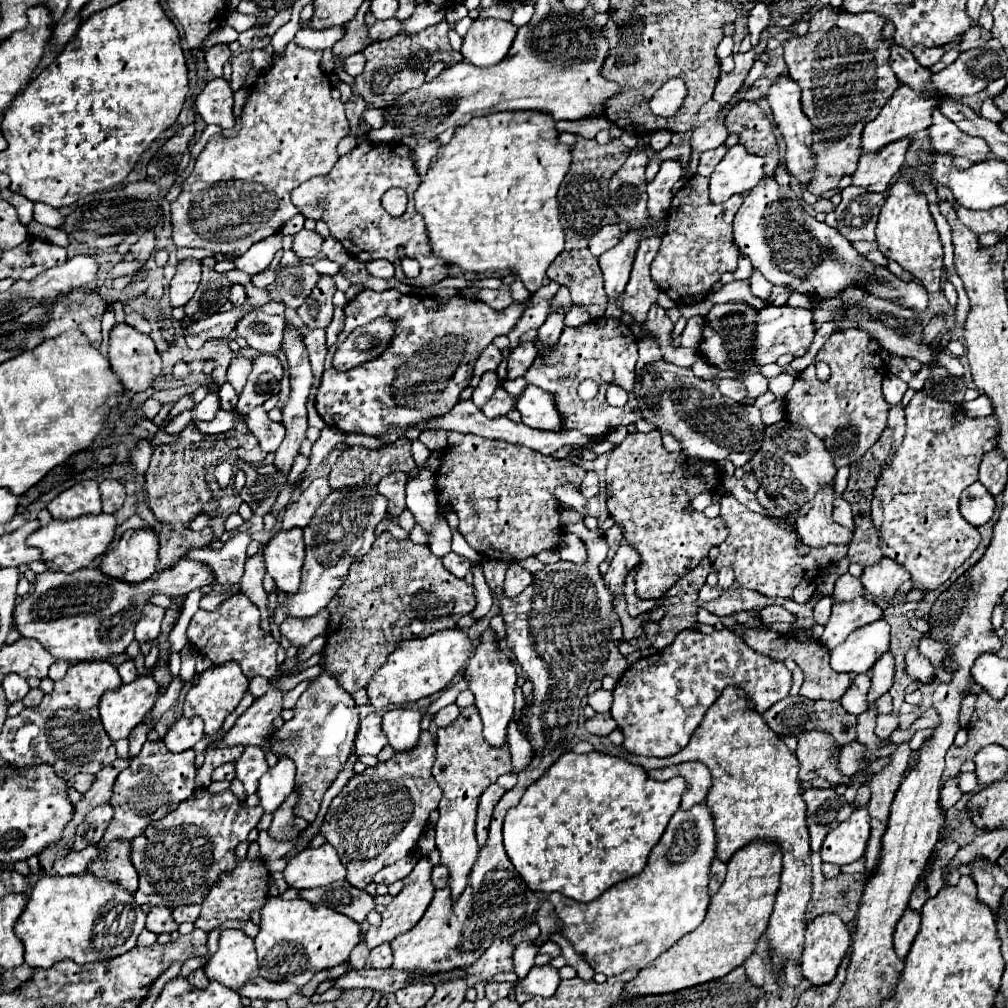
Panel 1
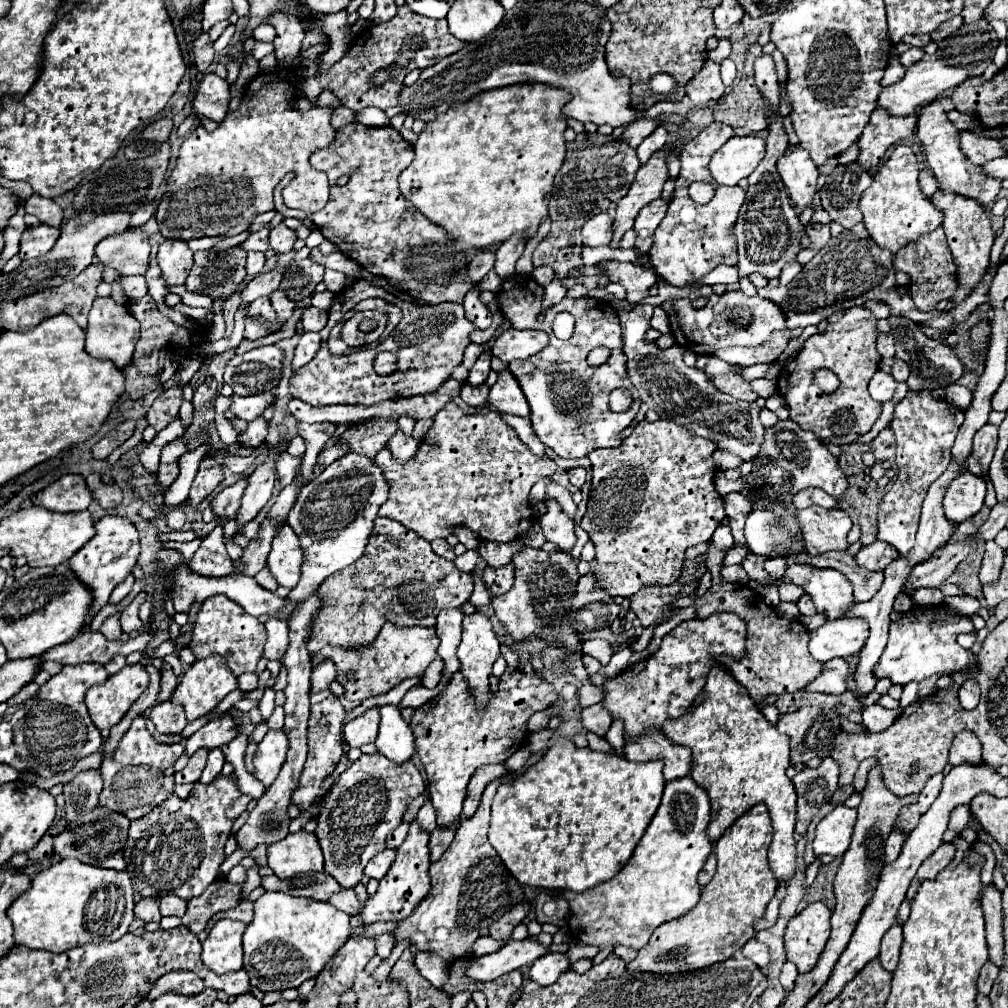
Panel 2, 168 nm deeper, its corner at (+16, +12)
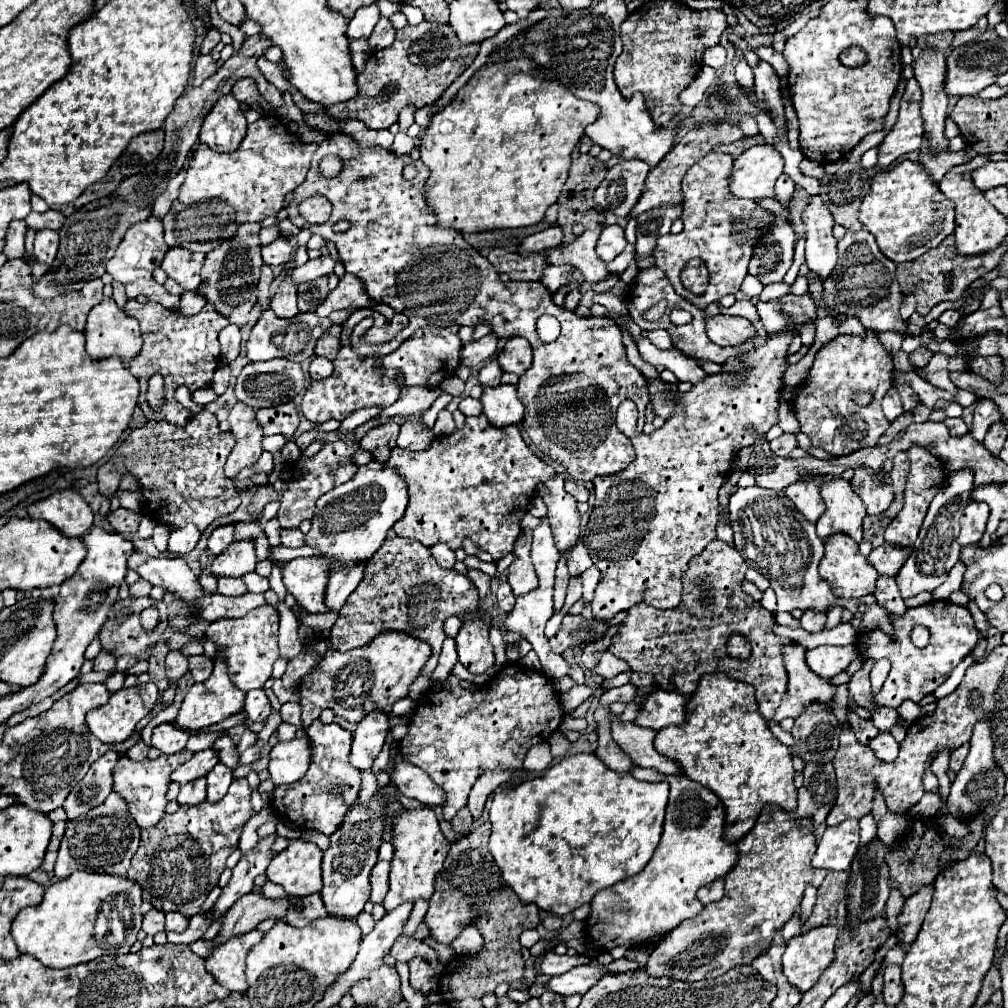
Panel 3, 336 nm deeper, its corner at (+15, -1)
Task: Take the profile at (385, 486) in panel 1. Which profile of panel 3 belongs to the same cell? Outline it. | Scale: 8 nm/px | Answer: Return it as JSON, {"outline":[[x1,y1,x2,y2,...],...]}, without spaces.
{"outline":[[485,415,467,417,461,429,455,429,451,435,437,437,425,451,413,453,395,447,385,465,397,469,397,473,405,477,409,489,407,511,401,521,393,525,393,531,397,535,415,539,425,547,445,543,453,551,459,549,465,539,471,539,479,549,491,553,495,561,499,561,513,549,513,543,521,533,521,517,527,513,537,485,549,477,555,477,555,469,547,461,531,453,515,425,499,429,493,427]]}

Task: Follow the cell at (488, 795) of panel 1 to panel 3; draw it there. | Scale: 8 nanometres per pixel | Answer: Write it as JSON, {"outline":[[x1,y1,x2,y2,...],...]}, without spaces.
{"outline":[[485,771,477,783,473,785,471,793,469,793,469,811,473,815,473,819,479,819,481,813,483,813,483,805,487,801,487,797,505,781,509,781,511,777,511,771]]}

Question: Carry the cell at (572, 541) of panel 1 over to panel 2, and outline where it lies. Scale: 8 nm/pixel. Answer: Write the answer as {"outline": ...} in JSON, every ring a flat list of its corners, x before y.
{"outline":[[546,500,546,514,540,518,544,536,548,542,554,542,558,548,570,552,576,544,574,520,562,512,556,500]]}

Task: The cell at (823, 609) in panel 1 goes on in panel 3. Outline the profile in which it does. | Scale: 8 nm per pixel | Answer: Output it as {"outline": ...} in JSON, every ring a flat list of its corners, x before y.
{"outline":[[805,611,803,617,801,617,801,627,809,633,817,633,817,631,823,631,823,625,825,625,825,613,819,613,819,611]]}

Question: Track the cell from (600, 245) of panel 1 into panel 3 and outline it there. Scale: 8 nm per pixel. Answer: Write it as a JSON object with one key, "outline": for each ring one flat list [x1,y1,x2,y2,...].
{"outline":[[605,225,601,231,601,237,597,241,597,257,603,259,605,263,613,261,623,249,625,249,627,241,623,235,623,229,619,225]]}

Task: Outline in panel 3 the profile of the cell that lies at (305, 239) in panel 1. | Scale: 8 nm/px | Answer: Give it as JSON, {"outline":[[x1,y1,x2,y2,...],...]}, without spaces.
{"outline":[[277,237,271,245,261,249,261,255,267,265,285,265,293,257,293,249,289,245,289,239]]}

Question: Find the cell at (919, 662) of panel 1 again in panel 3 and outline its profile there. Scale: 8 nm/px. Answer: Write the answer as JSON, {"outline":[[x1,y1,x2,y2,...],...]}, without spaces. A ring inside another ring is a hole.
{"outline":[[931,601,927,605,907,609,905,617,893,617,893,627,895,627,893,637,885,635,879,629,871,631,869,635,861,635,861,639,857,637,857,649,859,649,861,657,865,659,865,665,861,671,857,671,851,677,849,697,861,707,871,709,871,703,899,707,905,699,919,703,921,697,933,693,953,673,953,669,959,665,959,661,973,651,973,647,979,639,979,631,975,627,969,611,965,607,953,605,949,601],[915,625,925,625,931,631,931,641,925,649,917,649,909,639,909,633],[881,657,891,661,891,671,883,683,883,689,879,693,873,693,871,683,869,683,869,671,871,671,873,663,879,661]]}

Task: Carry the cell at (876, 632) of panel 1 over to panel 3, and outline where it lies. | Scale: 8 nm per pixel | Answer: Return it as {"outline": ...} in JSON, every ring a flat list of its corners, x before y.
{"outline":[[821,645,815,649,809,649,805,659,807,665,813,673,817,673,819,677,831,679,837,673,845,671,847,665,857,657,857,647,855,645,843,645,843,647,835,647,835,645]]}

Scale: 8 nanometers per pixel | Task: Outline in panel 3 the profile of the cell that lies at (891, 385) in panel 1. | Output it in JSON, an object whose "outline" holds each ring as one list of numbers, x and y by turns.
{"outline":[[891,387,891,389,885,393,885,397,883,397,883,401,881,401,881,409,883,409,883,415,885,415,889,421,897,419,897,417,903,413,901,397,899,397,899,393,897,393,895,387]]}

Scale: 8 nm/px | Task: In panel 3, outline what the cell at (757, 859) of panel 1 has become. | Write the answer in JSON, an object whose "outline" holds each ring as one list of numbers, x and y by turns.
{"outline":[[767,805,761,811,755,827,741,841,737,841,739,859,735,867,723,877,725,879,723,899,705,905,703,913,683,921,671,933,667,933,665,939,653,947,649,961,645,965,645,973,649,973,651,977,675,977,685,983,695,983,703,979,717,979,731,967,751,963,757,955,765,953,773,941,773,931,783,927,793,915,793,911,799,907,805,885,813,883,815,887,819,887,827,875,827,871,811,867,815,847,817,843,809,817,797,821,791,815,787,815,781,807]]}

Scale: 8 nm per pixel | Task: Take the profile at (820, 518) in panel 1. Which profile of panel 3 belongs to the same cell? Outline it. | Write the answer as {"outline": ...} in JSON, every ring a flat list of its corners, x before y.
{"outline":[[843,533,829,537,825,543,825,555,819,563,819,575,829,581,839,597,863,597,873,593,877,571,859,553,857,543]]}

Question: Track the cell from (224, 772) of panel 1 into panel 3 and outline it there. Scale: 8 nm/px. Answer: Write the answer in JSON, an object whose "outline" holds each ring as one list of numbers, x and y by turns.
{"outline":[[217,763,217,767,207,773,207,799,209,801,219,801,227,793,233,781,231,773,233,771,221,763]]}

